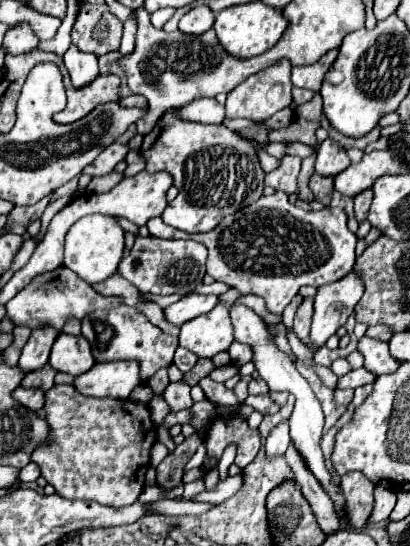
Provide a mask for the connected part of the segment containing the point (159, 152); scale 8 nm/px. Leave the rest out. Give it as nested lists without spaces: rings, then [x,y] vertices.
[[[176,108],[164,110],[164,114],[156,122],[154,130],[144,136],[140,154],[146,160],[148,172],[168,170],[174,176],[174,186],[178,188],[178,196],[172,202],[168,202],[168,206],[162,214],[162,220],[168,226],[184,230],[184,232],[212,230],[224,216],[256,202],[264,190],[264,170],[260,168],[256,150],[248,144],[246,138],[228,130],[224,124],[200,124],[200,122],[182,120],[182,118],[178,118]]]

